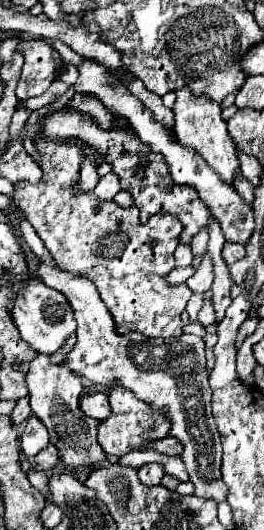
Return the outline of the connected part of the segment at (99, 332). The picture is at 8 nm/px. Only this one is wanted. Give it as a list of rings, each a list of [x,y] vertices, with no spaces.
[[[40,263],[36,277],[50,289],[60,291],[74,309],[78,343],[66,355],[66,365],[74,369],[76,375],[102,387],[110,387],[118,379],[138,399],[150,403],[154,409],[164,409],[172,423],[170,435],[184,443],[184,453],[180,457],[186,463],[196,495],[216,503],[224,501],[228,489],[220,477],[222,445],[210,409],[212,389],[208,385],[202,337],[180,335],[178,339],[150,339],[140,333],[122,337],[116,333],[114,321],[102,303],[98,289],[94,289],[94,283],[82,277],[82,273],[68,273],[60,265]]]

